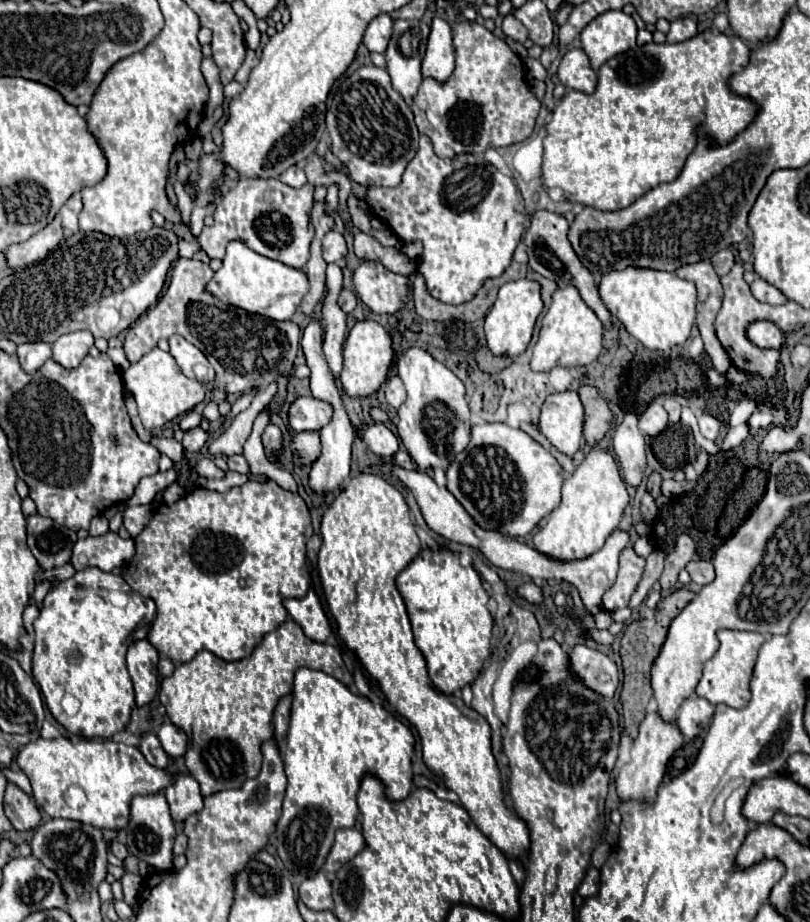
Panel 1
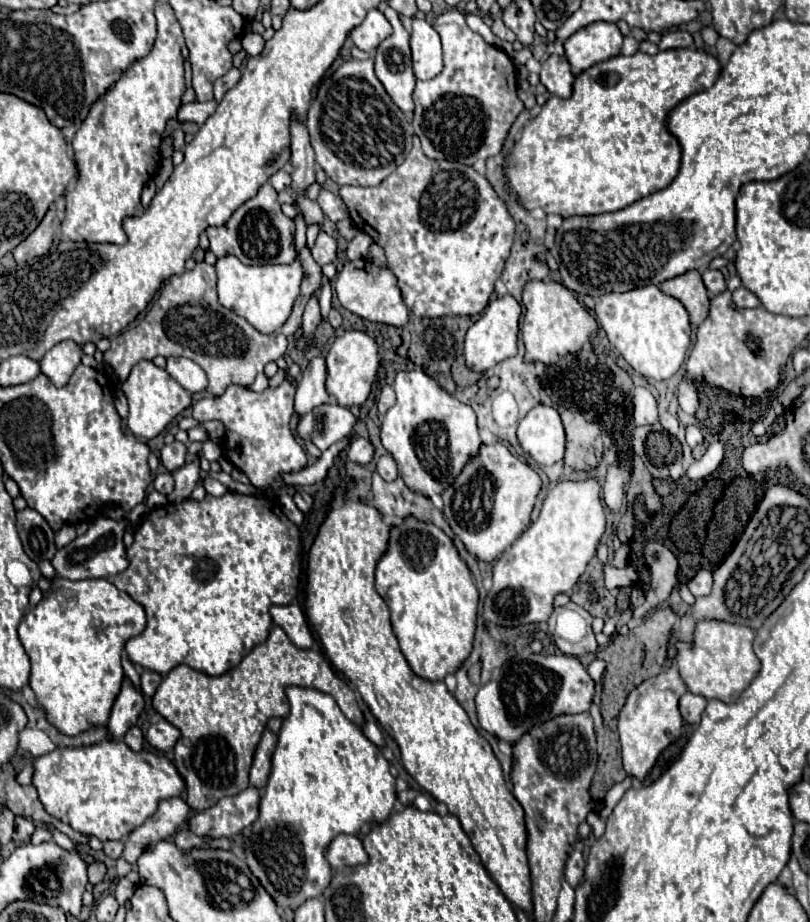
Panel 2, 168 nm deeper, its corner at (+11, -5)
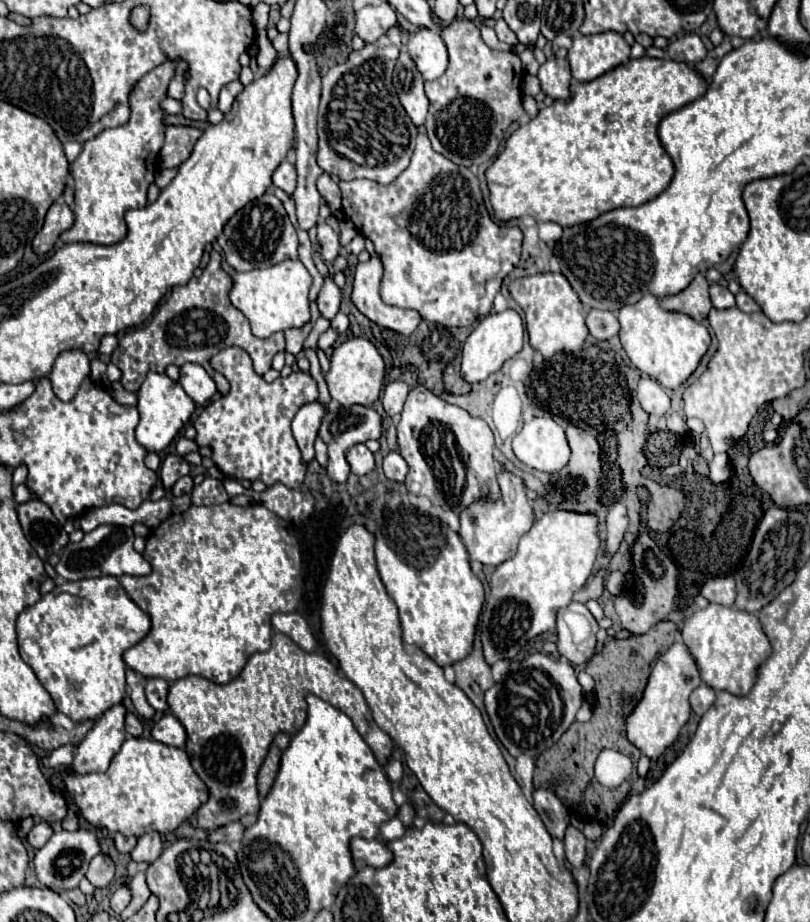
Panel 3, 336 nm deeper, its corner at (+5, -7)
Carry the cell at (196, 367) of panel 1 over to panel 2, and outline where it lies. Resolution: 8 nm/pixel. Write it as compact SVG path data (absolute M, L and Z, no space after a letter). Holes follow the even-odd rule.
M167 358L167 372L191 394L203 392L207 388L207 376L193 360Z

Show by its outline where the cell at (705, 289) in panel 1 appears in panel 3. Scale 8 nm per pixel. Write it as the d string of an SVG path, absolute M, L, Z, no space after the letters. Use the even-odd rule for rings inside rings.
M697 274L693 278L693 282L681 290L679 294L673 296L665 296L659 300L659 304L665 310L675 310L675 312L685 312L689 314L693 320L703 322L709 314L709 310L713 308L711 300L709 300L709 282L703 274Z

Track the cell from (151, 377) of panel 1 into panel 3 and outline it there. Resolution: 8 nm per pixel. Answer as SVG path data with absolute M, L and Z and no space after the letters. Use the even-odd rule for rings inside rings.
M159 372L147 374L145 382L137 392L137 398L139 398L137 410L141 416L137 424L137 440L149 452L161 452L163 448L167 448L169 442L175 438L175 434L181 430L181 426L187 424L187 420L195 412L195 402L187 396L183 386L171 380L167 374L159 374Z

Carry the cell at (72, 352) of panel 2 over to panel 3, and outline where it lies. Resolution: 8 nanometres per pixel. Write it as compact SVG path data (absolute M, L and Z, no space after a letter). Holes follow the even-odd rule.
M65 350L57 356L49 380L53 384L53 392L59 400L71 400L83 378L89 376L89 358L83 350Z

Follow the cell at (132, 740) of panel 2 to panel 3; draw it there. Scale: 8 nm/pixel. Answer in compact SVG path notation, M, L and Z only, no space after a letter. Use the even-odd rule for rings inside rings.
M127 714L127 718L125 718L125 728L127 728L127 734L129 736L135 736L135 738L139 738L141 734L143 734L143 726L141 726L141 722L139 722L139 718L135 716L135 714Z

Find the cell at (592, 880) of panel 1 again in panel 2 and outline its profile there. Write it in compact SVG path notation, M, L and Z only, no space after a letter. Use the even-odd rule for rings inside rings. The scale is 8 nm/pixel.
M573 846L567 858L567 864L565 864L565 878L573 888L583 880L583 868L585 868L583 854L577 850L577 846Z

